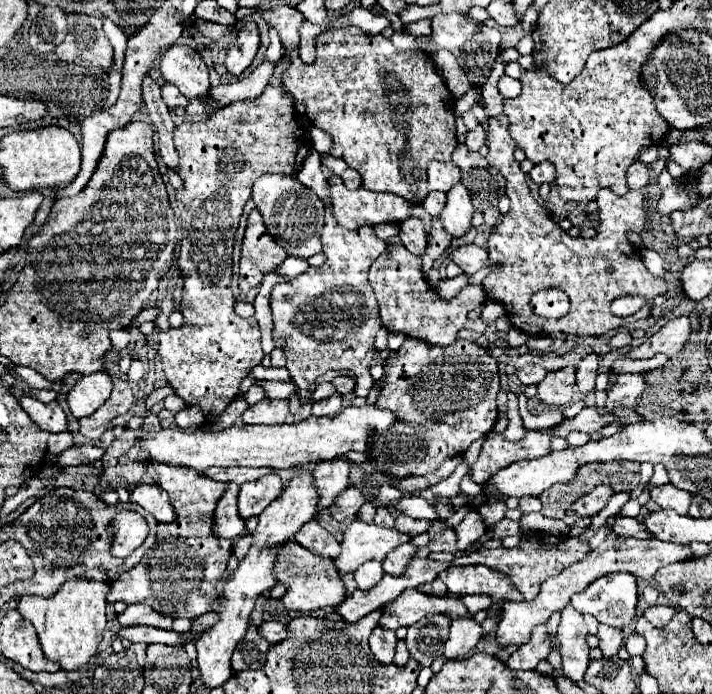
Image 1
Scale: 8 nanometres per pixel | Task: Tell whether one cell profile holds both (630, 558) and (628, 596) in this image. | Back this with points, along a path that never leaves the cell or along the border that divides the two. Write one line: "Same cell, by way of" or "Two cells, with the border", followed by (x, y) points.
Two cells, with the border (570, 605), (570, 600), (574, 594), (583, 592), (592, 582), (602, 578), (602, 576), (615, 574), (616, 572), (627, 572), (633, 574), (638, 580)

